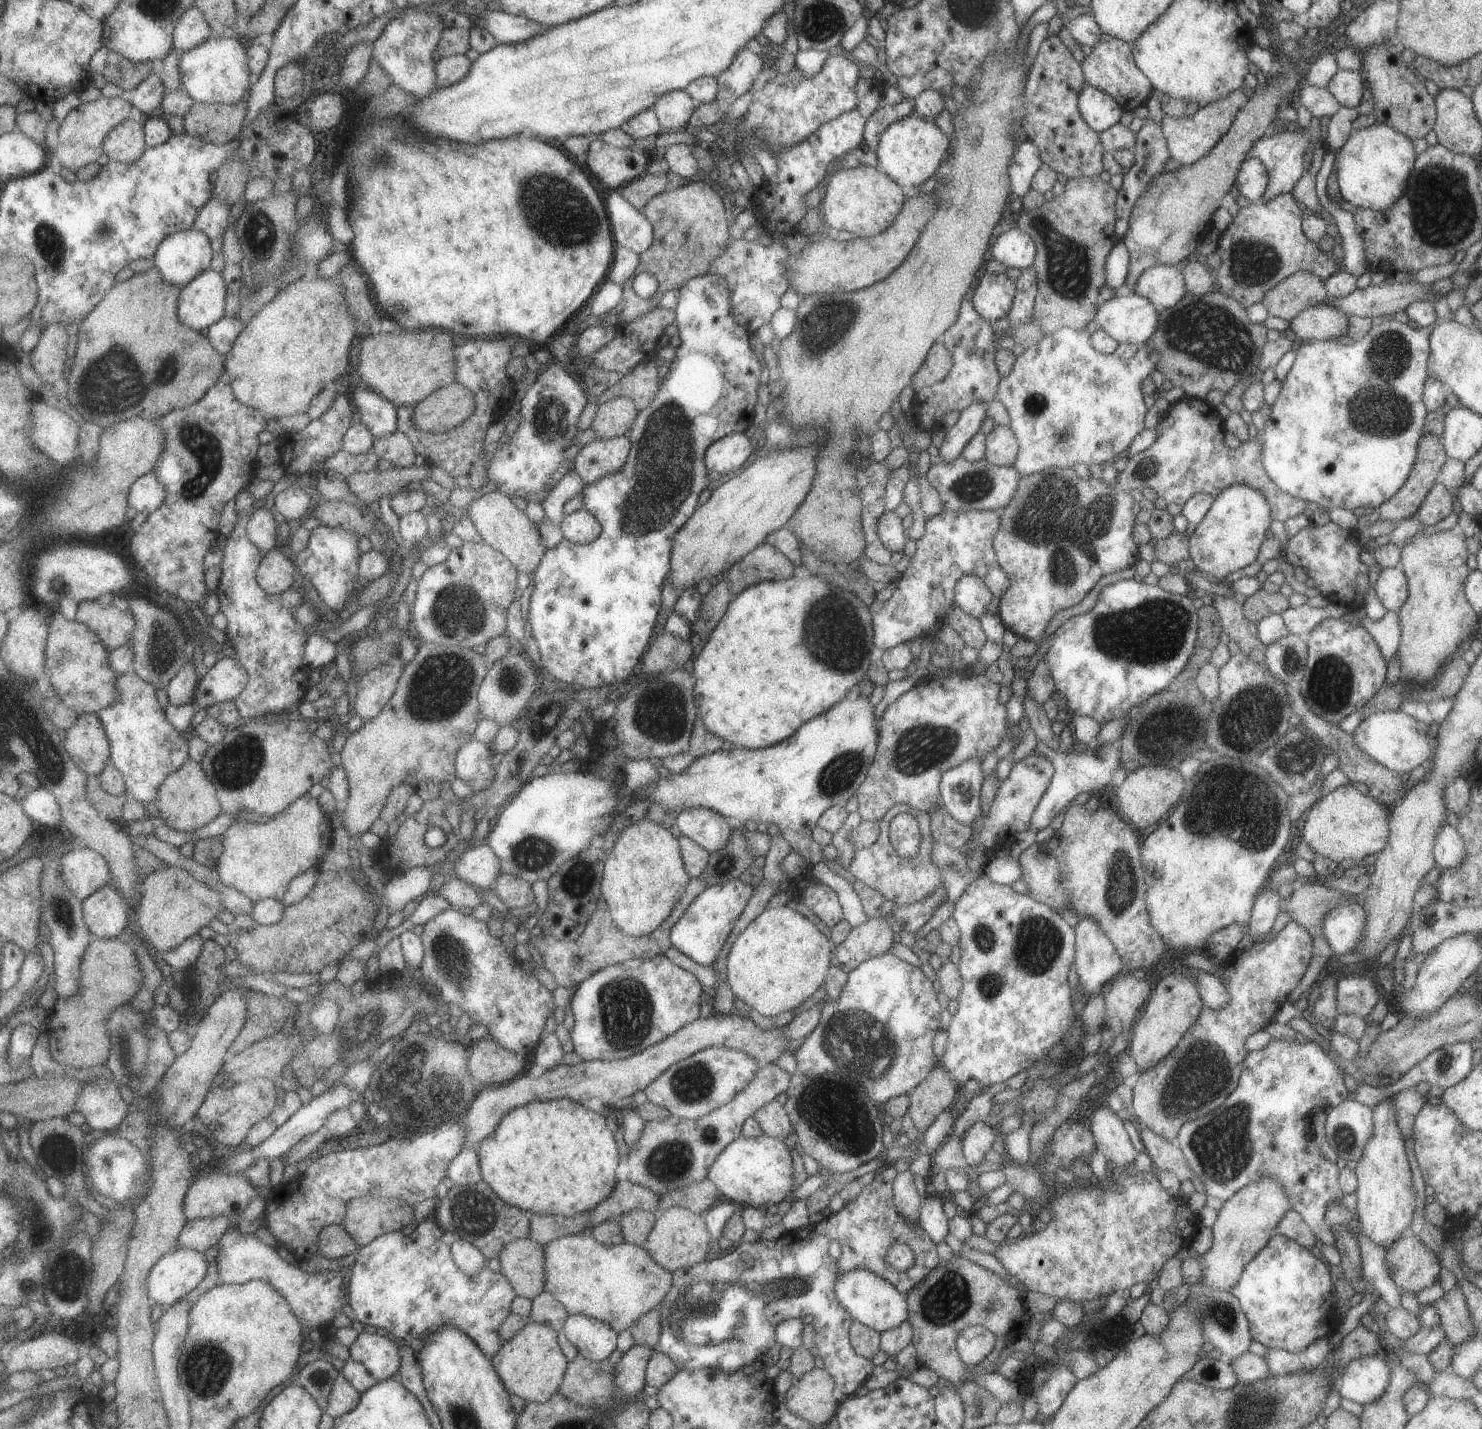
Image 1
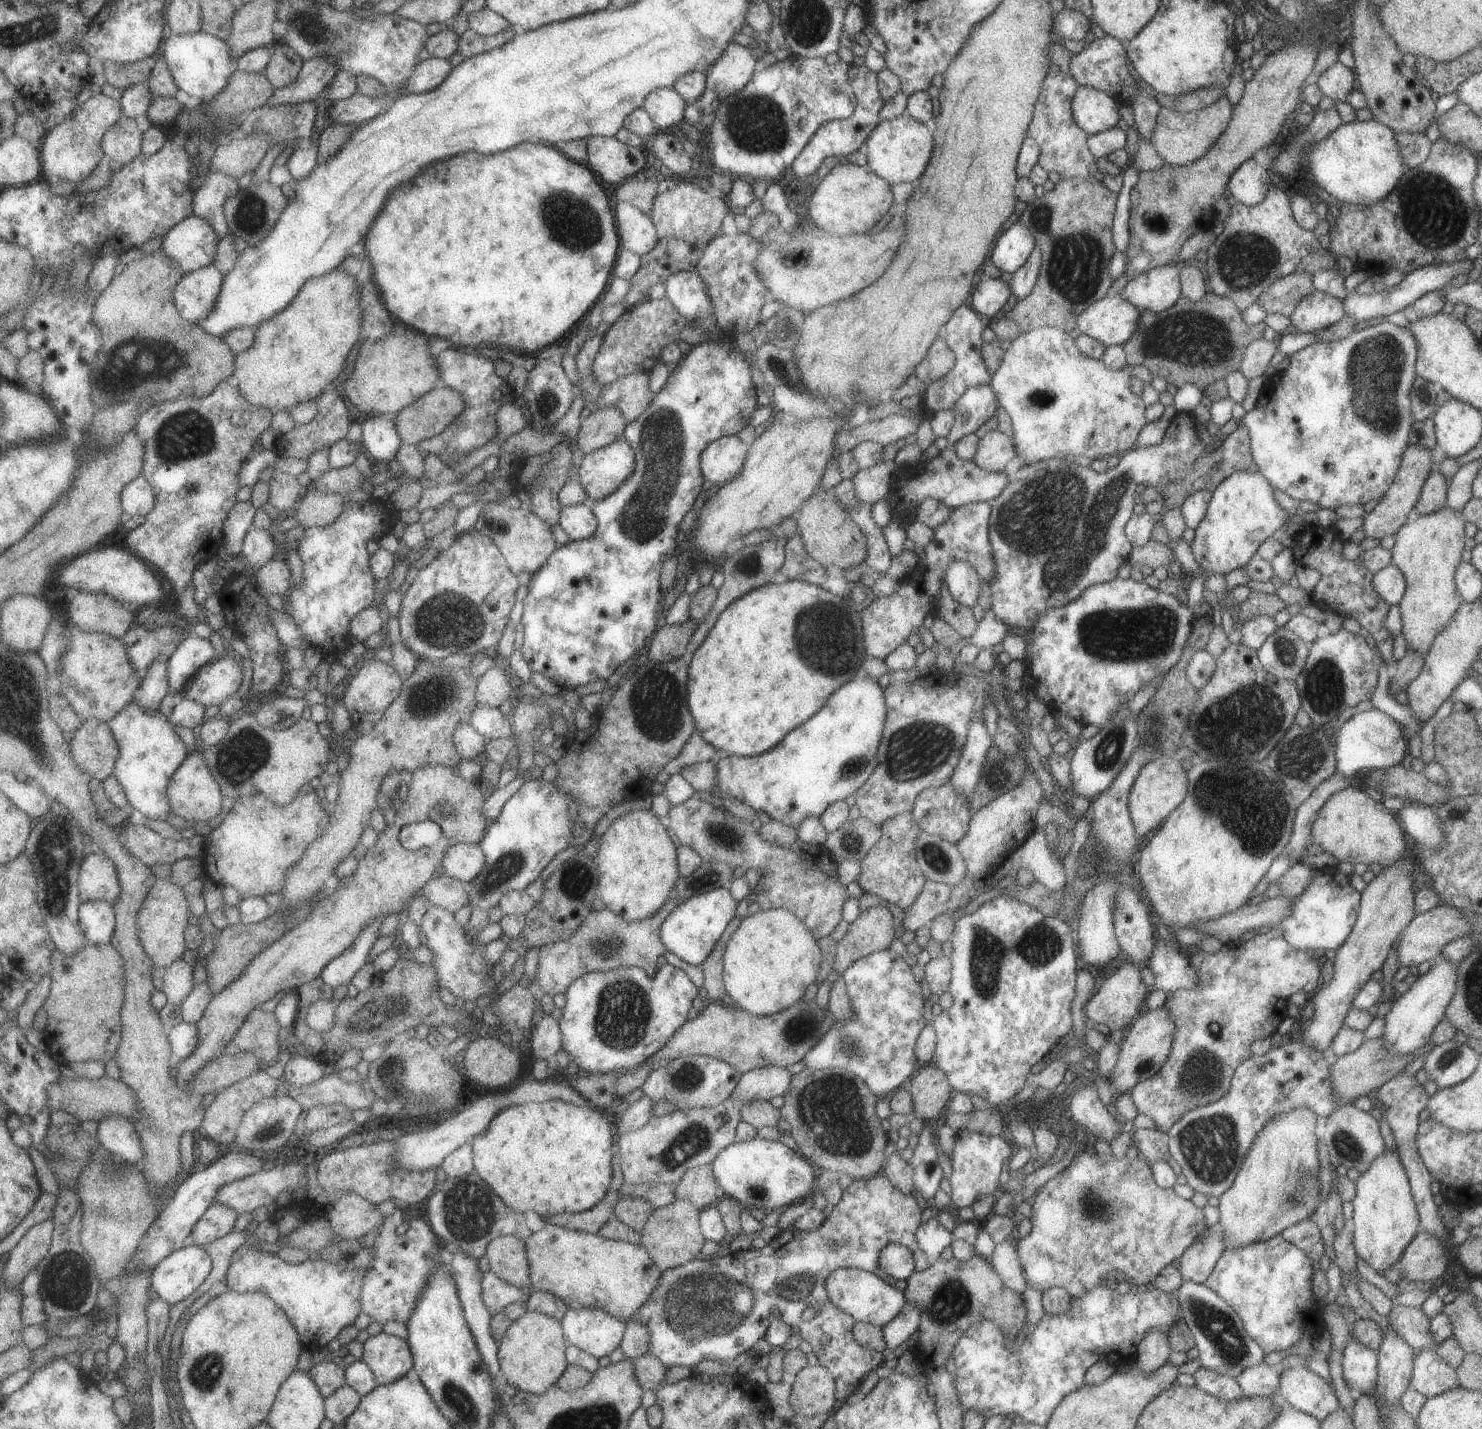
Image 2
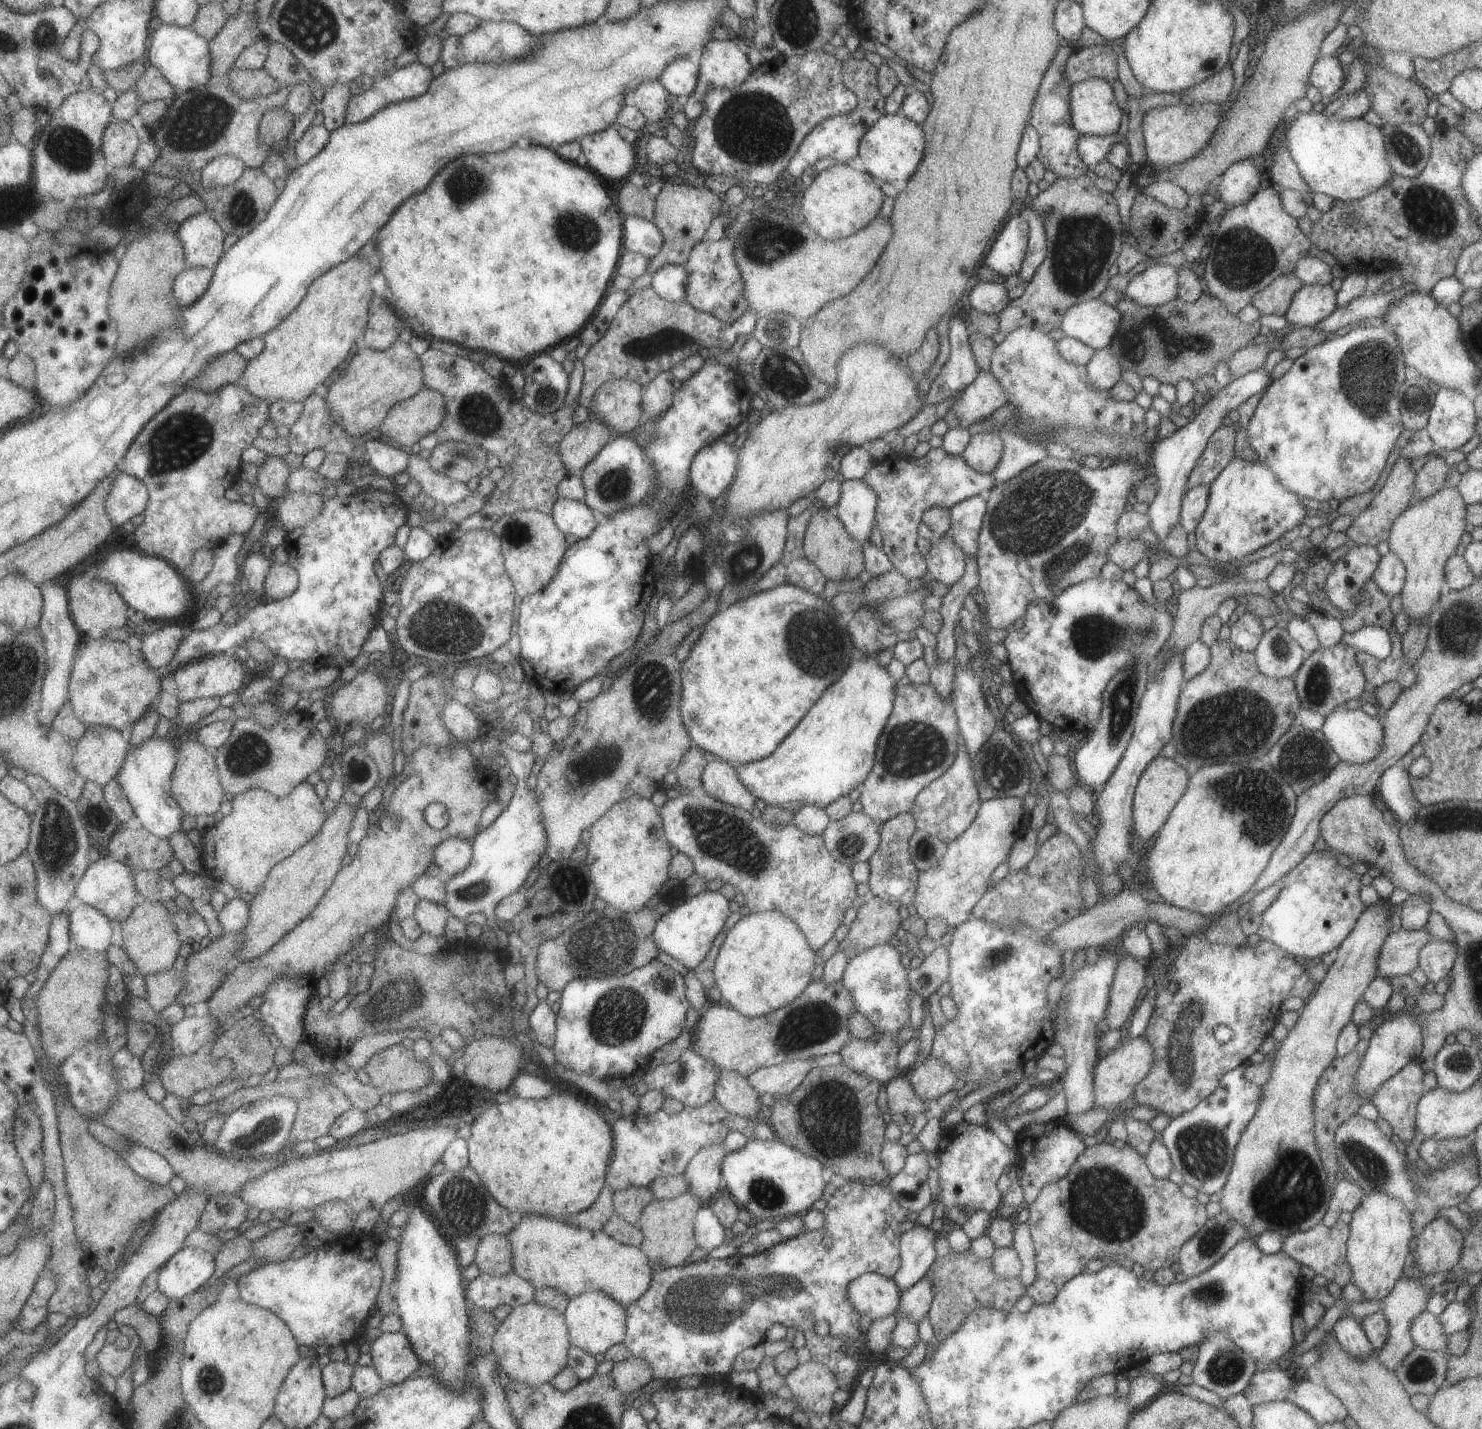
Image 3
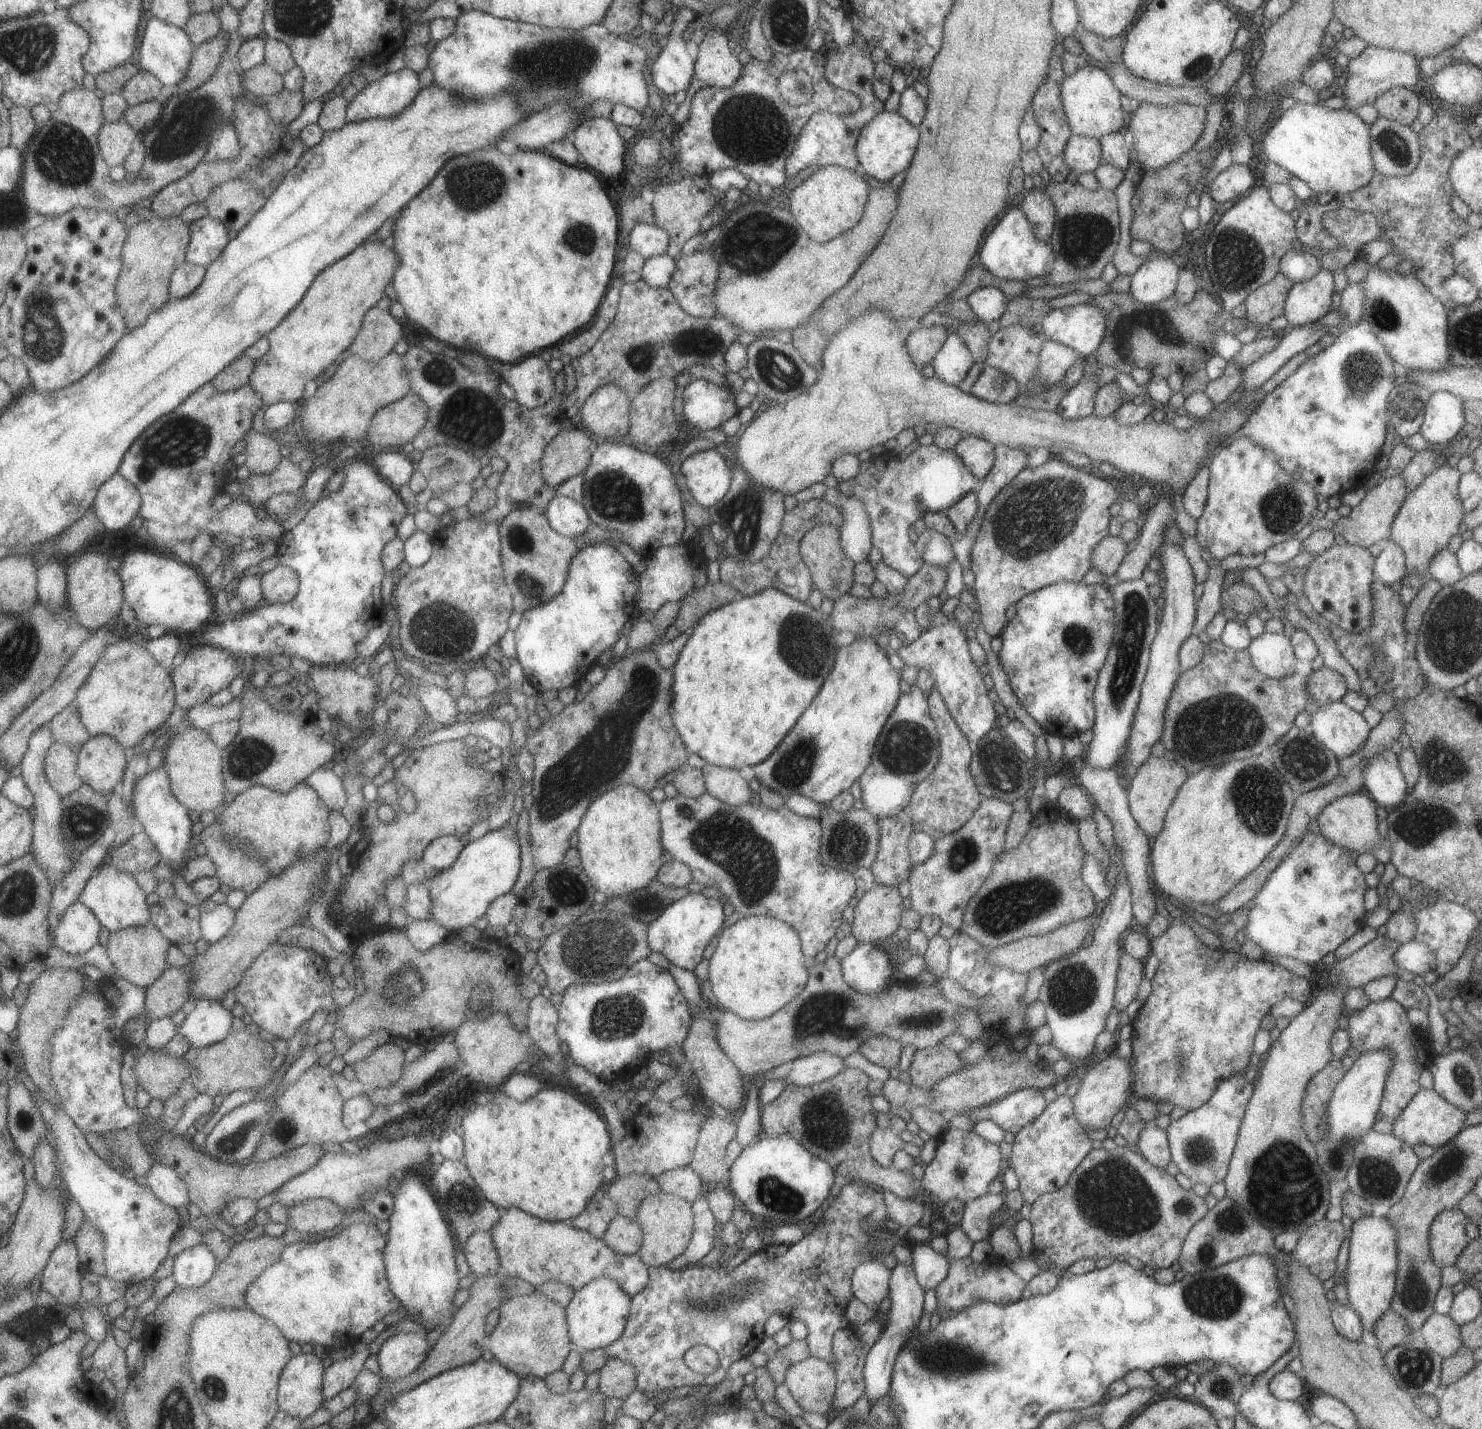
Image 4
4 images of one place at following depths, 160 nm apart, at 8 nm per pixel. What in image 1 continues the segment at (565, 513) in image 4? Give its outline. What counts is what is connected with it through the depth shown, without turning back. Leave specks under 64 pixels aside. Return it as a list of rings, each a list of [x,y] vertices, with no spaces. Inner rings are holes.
[[[579,509],[568,515],[563,515],[560,523],[563,538],[568,541],[585,544],[595,540],[601,532],[600,522],[588,510]]]

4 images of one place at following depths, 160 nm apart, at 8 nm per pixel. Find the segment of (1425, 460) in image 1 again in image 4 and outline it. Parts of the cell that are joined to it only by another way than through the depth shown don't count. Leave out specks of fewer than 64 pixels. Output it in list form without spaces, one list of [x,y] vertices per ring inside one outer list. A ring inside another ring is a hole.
[[[1401,476],[1384,478],[1382,482],[1377,483],[1374,488],[1364,494],[1364,497],[1347,516],[1339,517],[1330,529],[1350,545],[1359,545],[1365,548],[1375,543],[1382,545],[1389,540],[1391,523],[1408,493]]]

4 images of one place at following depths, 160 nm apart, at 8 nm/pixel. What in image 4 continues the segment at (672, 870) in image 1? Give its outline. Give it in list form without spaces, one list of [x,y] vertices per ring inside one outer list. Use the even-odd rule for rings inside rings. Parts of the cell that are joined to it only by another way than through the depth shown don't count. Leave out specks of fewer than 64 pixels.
[[[619,785],[600,794],[587,807],[576,833],[580,866],[605,898],[641,890],[656,878],[663,852],[657,803],[636,786]]]

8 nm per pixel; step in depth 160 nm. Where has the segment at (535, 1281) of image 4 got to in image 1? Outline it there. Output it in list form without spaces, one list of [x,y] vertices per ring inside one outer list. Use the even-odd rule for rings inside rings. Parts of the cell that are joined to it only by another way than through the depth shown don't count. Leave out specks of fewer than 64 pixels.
[[[590,1231],[567,1235],[542,1245],[544,1252],[544,1290],[552,1294],[568,1314],[591,1317],[620,1333],[642,1314],[659,1306],[666,1292],[672,1287],[671,1272],[653,1262],[643,1246],[633,1243],[607,1246],[597,1242]]]

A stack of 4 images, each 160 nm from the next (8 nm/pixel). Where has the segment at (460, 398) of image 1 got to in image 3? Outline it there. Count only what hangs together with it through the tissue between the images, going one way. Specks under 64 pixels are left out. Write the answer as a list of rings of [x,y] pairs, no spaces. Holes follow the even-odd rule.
[[[423,386],[418,395],[394,406],[379,429],[383,438],[411,448],[433,432],[445,414],[446,397]]]

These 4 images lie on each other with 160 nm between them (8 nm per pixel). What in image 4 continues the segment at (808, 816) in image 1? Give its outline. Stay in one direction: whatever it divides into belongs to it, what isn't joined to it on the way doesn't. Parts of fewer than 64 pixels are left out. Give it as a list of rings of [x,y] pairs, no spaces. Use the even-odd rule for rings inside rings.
[[[857,636],[851,644],[839,647],[823,686],[801,716],[798,716],[793,728],[767,759],[751,767],[757,782],[782,797],[800,794],[821,806],[827,806],[841,791],[849,789],[855,778],[858,778],[870,763],[876,738],[900,695],[901,676],[889,665],[887,657],[888,655],[877,646],[875,638],[863,640]]]

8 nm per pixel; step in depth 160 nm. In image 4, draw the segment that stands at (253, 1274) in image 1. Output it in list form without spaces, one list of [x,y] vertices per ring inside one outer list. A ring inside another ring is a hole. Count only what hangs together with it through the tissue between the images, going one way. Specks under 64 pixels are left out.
[[[372,1223],[344,1225],[339,1230],[341,1232],[330,1234],[316,1243],[303,1240],[291,1242],[285,1247],[282,1259],[270,1266],[248,1288],[248,1306],[270,1321],[273,1320],[291,1342],[299,1345],[320,1344],[327,1350],[331,1350],[331,1346],[336,1347],[339,1342],[349,1345],[353,1338],[359,1339],[365,1330],[373,1328],[389,1312],[399,1310],[402,1306],[388,1277],[385,1260],[388,1238]]]

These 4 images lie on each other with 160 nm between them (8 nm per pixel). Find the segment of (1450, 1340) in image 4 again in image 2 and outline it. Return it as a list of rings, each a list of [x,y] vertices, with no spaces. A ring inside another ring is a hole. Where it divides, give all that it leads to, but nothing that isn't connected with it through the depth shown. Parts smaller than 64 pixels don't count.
[[[1392,1305],[1388,1322],[1395,1334],[1415,1351],[1436,1347],[1429,1332],[1430,1320],[1419,1307]]]

